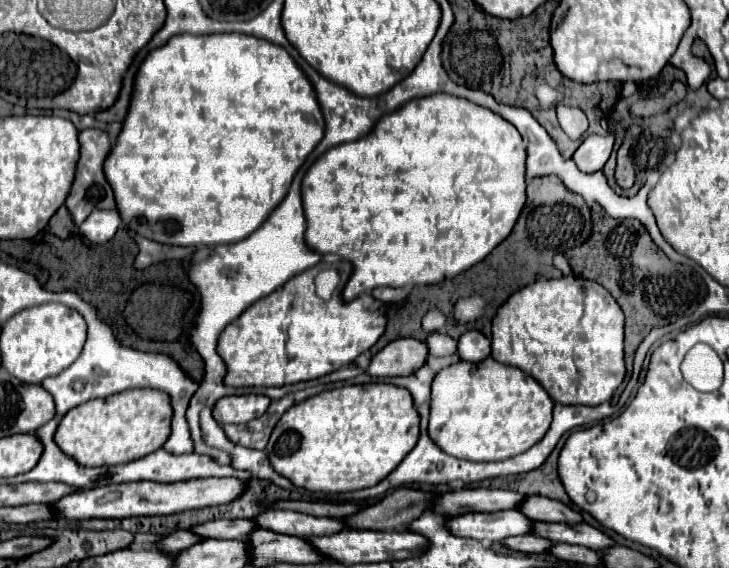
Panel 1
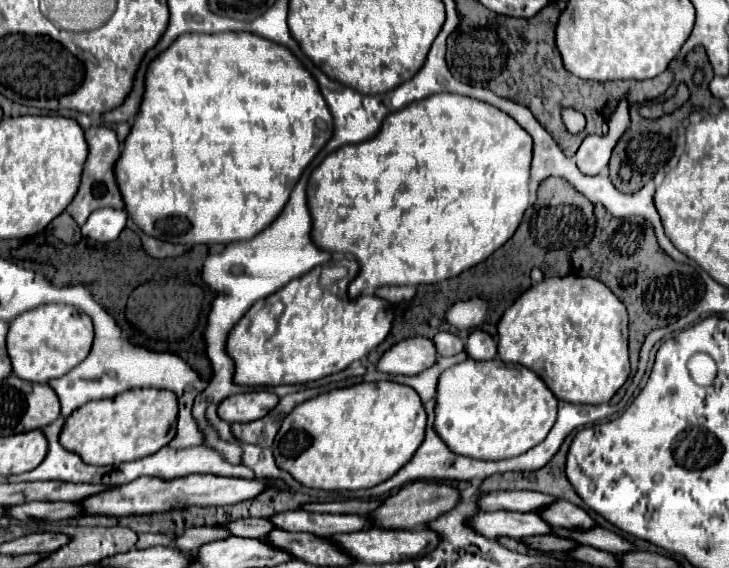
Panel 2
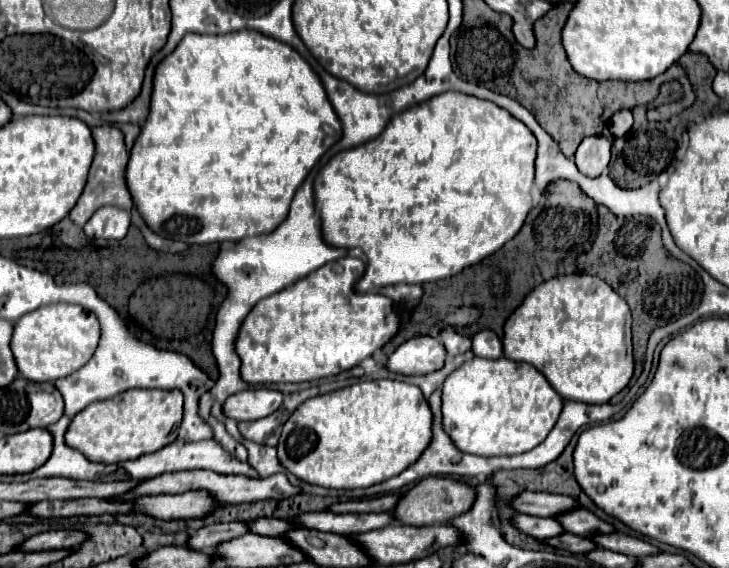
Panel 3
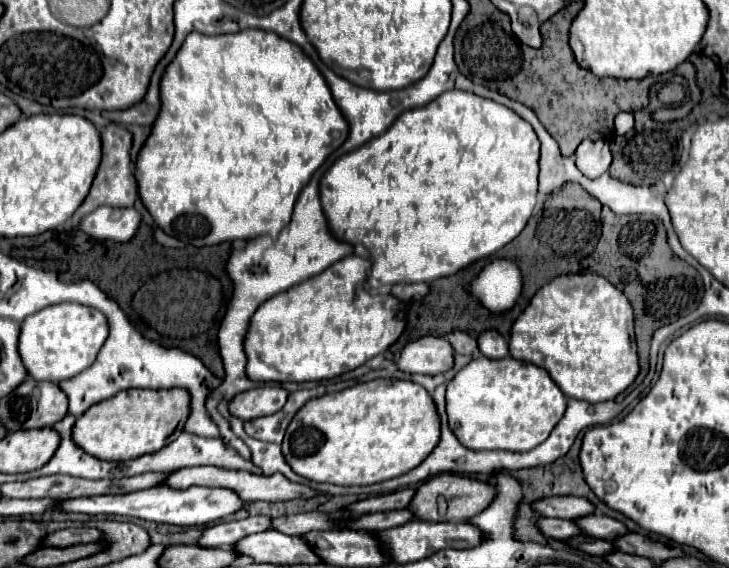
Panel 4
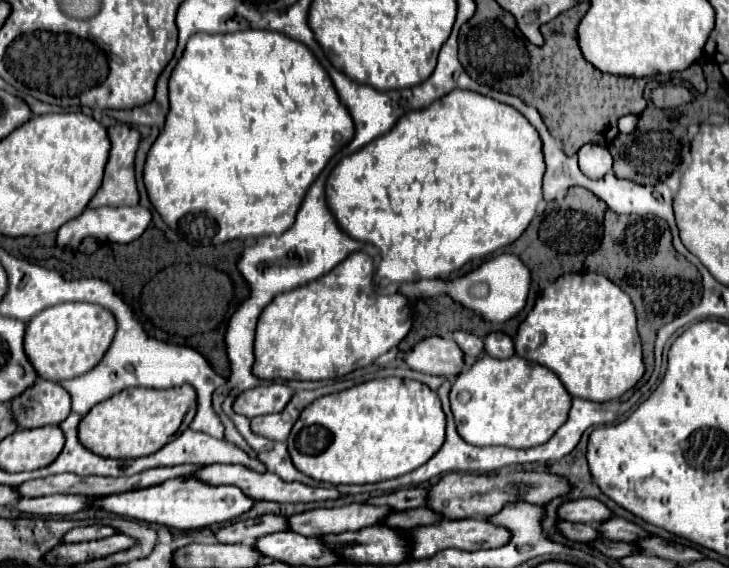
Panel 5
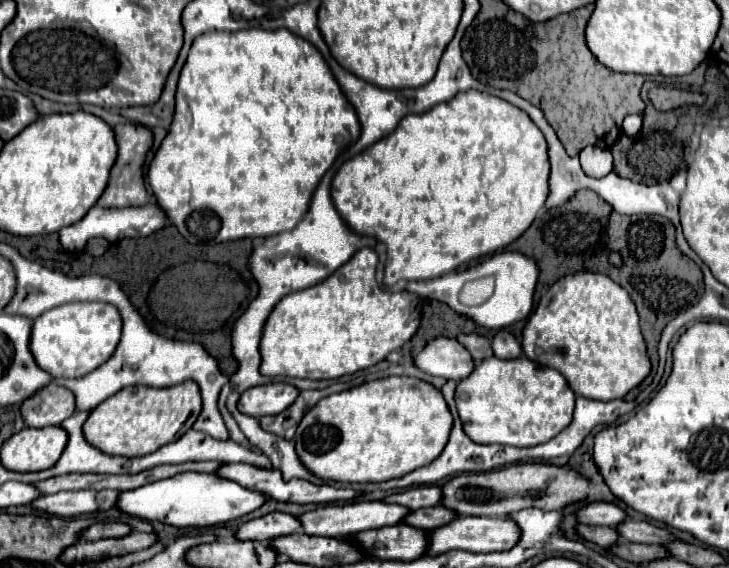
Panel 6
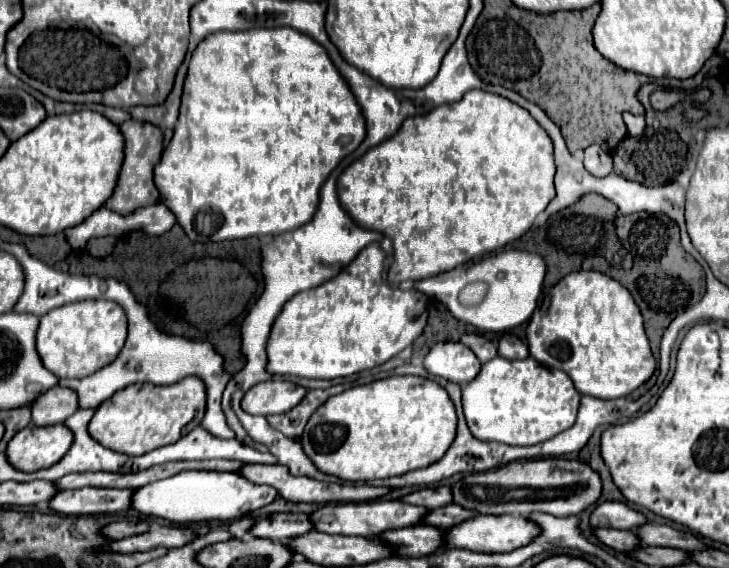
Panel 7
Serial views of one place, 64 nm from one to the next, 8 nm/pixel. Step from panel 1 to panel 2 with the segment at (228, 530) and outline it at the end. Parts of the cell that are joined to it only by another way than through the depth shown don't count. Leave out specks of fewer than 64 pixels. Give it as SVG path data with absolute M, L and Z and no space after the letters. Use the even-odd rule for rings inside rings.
M246 518L246 520L234 520L226 524L228 530L236 536L248 536L248 538L260 538L264 540L270 536L270 532L276 528L272 520L266 518Z

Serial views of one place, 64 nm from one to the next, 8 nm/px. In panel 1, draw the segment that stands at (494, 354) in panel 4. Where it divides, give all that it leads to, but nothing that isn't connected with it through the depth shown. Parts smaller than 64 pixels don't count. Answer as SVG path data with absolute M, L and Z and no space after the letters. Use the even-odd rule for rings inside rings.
M468 330L464 336L460 336L460 358L462 360L486 360L492 354L492 342L478 330Z

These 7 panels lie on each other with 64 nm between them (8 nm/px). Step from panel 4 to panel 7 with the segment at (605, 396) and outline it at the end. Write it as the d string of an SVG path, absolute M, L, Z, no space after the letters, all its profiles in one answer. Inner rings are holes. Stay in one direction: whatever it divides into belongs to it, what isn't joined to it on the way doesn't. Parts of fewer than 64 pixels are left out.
M596 270L572 272L546 292L542 306L528 322L526 342L532 358L564 370L580 394L594 398L628 396L656 372L642 314L632 294L614 278Z

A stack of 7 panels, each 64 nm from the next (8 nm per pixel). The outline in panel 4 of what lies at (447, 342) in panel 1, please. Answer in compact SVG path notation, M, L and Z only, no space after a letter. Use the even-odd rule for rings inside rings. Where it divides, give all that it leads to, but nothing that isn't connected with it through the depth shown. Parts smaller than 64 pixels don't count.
M450 332L448 340L452 344L452 348L456 348L456 354L466 354L466 356L474 356L478 350L478 342L476 338L472 338L466 332Z

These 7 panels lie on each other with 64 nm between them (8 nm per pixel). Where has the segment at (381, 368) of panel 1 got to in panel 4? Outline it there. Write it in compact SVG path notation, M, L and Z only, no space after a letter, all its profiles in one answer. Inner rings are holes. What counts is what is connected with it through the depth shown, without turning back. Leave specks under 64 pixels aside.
M424 336L410 342L398 360L398 368L410 374L442 374L454 368L454 348L446 338Z

